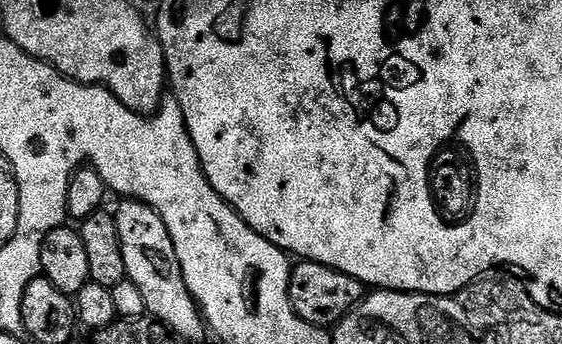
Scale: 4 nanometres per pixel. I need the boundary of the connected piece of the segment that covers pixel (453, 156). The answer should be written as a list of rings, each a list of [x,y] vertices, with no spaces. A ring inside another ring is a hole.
[[[458,135],[442,139],[430,151],[430,159],[426,159],[426,199],[430,199],[430,207],[434,207],[434,215],[446,231],[458,231],[458,227],[474,220],[478,199],[482,199],[482,171],[478,171],[478,159],[474,159],[470,143],[462,143]]]

